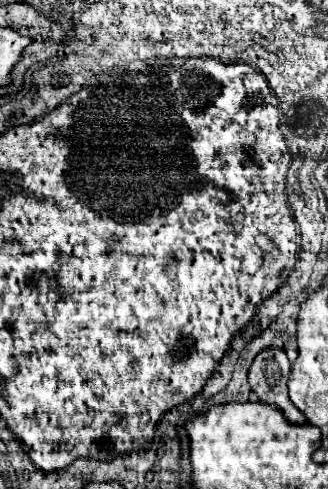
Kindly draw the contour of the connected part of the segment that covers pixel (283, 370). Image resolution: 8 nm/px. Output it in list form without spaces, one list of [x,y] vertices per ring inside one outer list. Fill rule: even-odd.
[[[266,347],[260,351],[250,367],[248,381],[252,391],[258,395],[258,401],[278,405],[290,423],[306,423],[306,417],[292,405],[288,397],[288,373],[290,361],[280,347]]]

